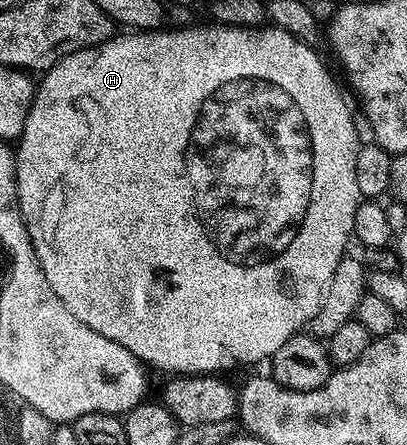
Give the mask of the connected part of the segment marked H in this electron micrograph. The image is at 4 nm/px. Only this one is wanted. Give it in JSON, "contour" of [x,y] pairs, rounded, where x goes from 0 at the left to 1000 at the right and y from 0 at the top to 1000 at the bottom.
{"contour":[[[523,58],[526,63],[432,63],[425,67],[310,67],[285,76],[265,94],[238,99],[224,108],[197,112],[187,121],[167,121],[138,148],[128,148],[91,182],[84,200],[84,227],[69,247],[69,274],[59,283],[49,321],[39,333],[39,400],[44,402],[44,467],[54,474],[54,494],[74,528],[79,553],[88,562],[88,580],[98,589],[98,607],[108,607],[108,625],[118,625],[118,643],[138,652],[138,670],[206,724],[236,751],[256,751],[256,760],[275,760],[275,769],[295,769],[305,787],[314,787],[371,829],[391,827],[405,840],[442,845],[514,845],[518,840],[558,840],[572,827],[595,827],[602,818],[634,818],[641,809],[661,811],[708,769],[708,760],[735,753],[742,737],[764,726],[771,708],[786,697],[796,661],[816,634],[816,616],[826,616],[826,598],[835,598],[840,578],[853,573],[850,557],[865,548],[875,472],[892,447],[885,418],[875,418],[875,346],[885,330],[880,297],[870,290],[870,261],[840,218],[826,182],[811,173],[801,144],[779,126],[774,110],[732,90],[693,63],[656,58],[651,63],[568,63],[563,58]]]}

